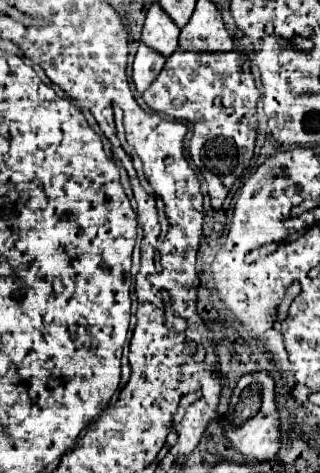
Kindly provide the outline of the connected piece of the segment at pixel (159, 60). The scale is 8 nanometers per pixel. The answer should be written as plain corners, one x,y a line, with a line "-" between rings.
143,43
139,45
133,61
133,83
139,93
143,93
155,81
163,65
165,65
165,57
161,57
161,53
149,49

